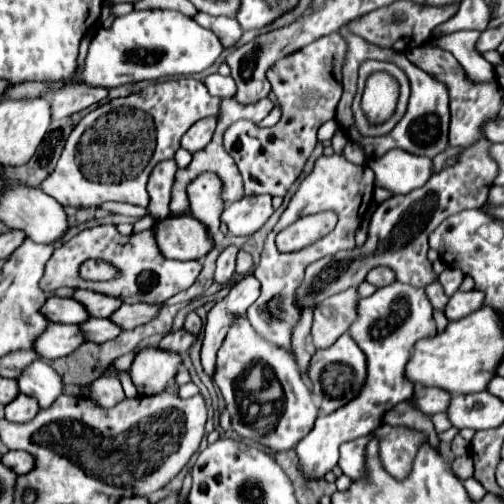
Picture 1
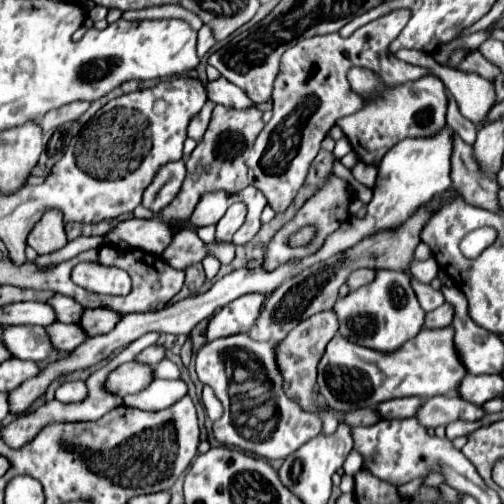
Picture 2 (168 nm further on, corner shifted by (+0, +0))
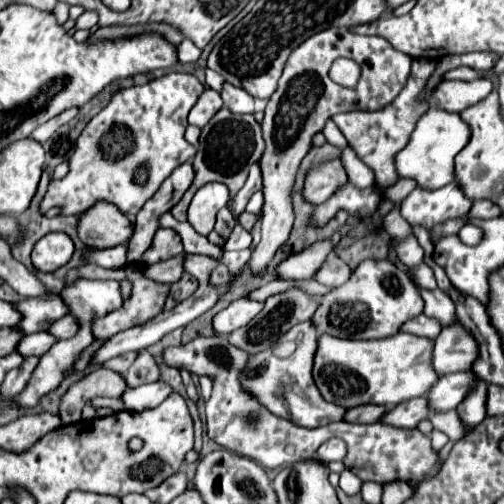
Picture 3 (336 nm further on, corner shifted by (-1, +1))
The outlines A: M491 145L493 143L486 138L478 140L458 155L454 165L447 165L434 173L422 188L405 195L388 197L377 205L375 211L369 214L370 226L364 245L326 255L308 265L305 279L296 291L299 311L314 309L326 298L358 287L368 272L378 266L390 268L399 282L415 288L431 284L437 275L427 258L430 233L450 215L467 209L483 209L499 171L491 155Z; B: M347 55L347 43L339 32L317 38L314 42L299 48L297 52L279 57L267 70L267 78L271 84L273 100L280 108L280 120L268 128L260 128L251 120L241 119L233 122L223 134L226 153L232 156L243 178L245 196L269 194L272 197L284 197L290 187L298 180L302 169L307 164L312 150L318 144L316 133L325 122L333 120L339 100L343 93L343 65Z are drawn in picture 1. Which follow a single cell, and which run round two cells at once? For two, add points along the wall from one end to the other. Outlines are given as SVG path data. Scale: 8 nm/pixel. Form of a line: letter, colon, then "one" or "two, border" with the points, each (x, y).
A: one
B: one

